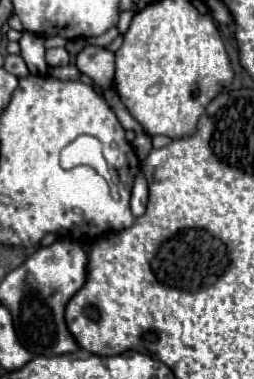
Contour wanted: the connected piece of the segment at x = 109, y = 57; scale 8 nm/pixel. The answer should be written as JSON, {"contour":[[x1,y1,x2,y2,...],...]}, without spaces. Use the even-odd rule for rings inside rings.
{"contour":[[85,46,77,54,77,68,101,88,113,84,113,52,107,52,101,46]]}

